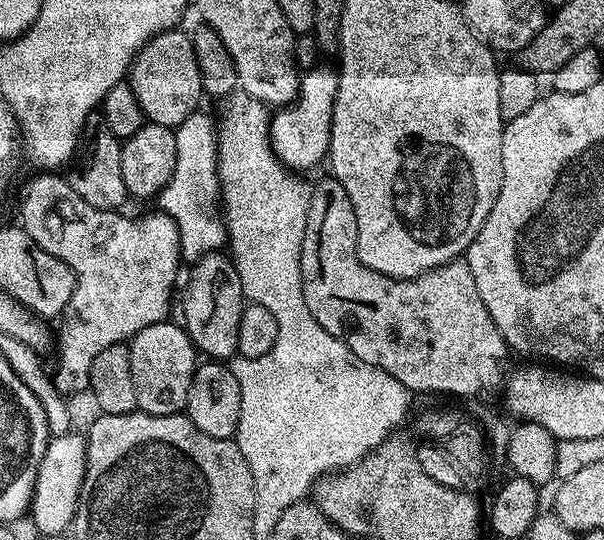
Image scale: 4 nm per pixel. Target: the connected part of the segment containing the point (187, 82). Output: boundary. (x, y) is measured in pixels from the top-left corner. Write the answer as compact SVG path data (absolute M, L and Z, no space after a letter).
M181 28L156 34L137 53L133 65L129 67L127 81L148 121L174 128L181 126L187 116L198 113L200 106L197 105L203 99L201 73L195 60L192 37L184 34Z

